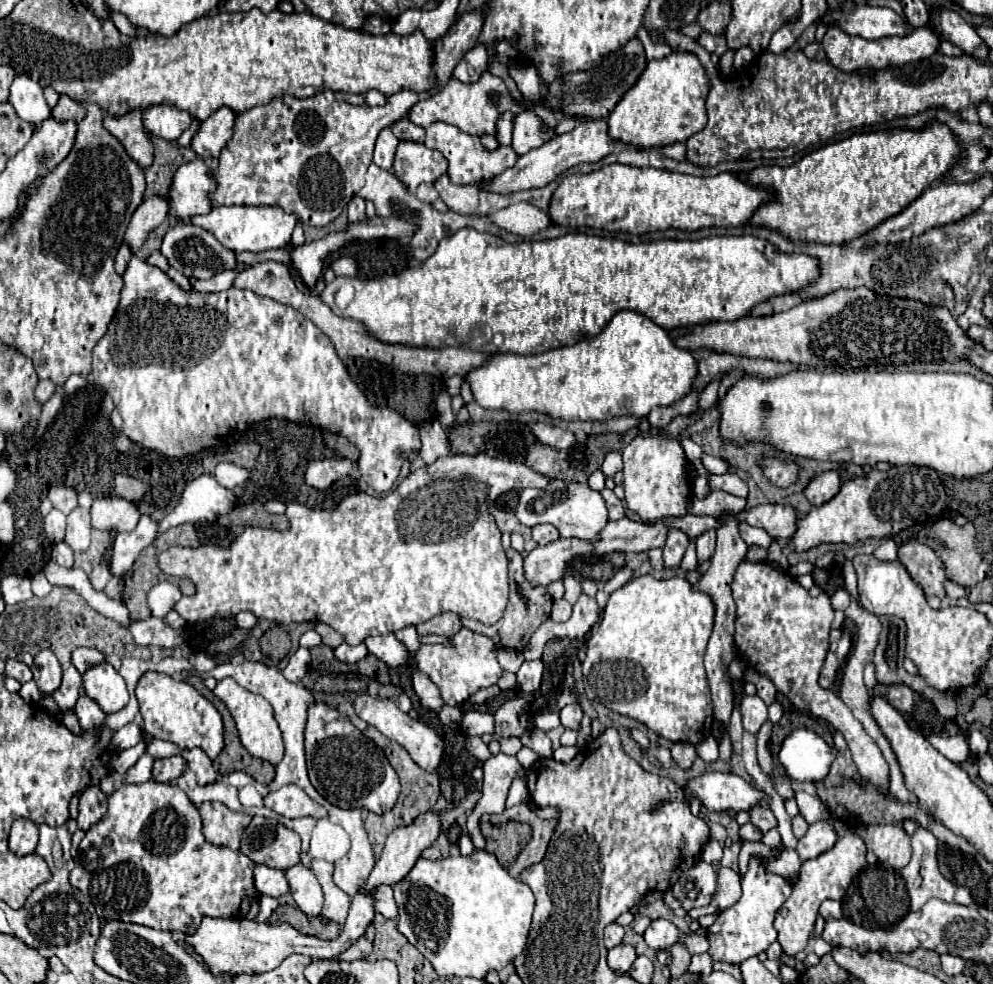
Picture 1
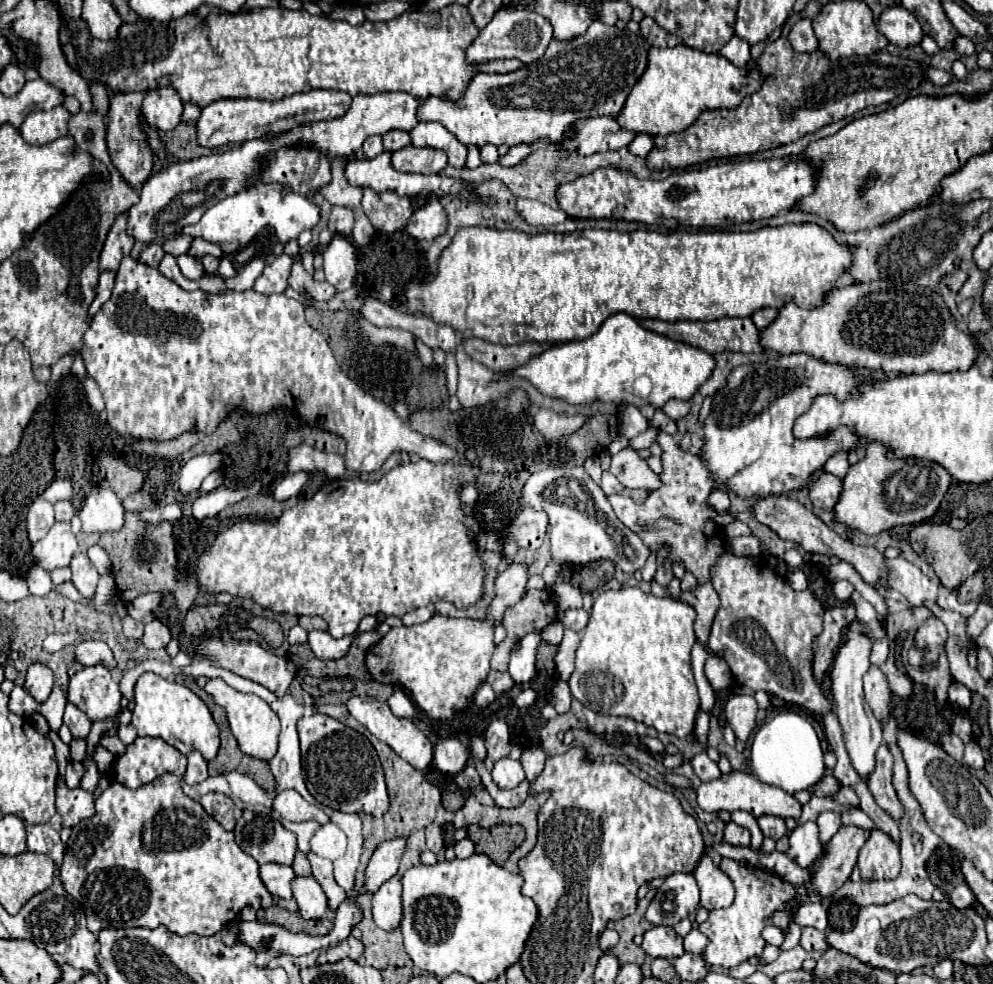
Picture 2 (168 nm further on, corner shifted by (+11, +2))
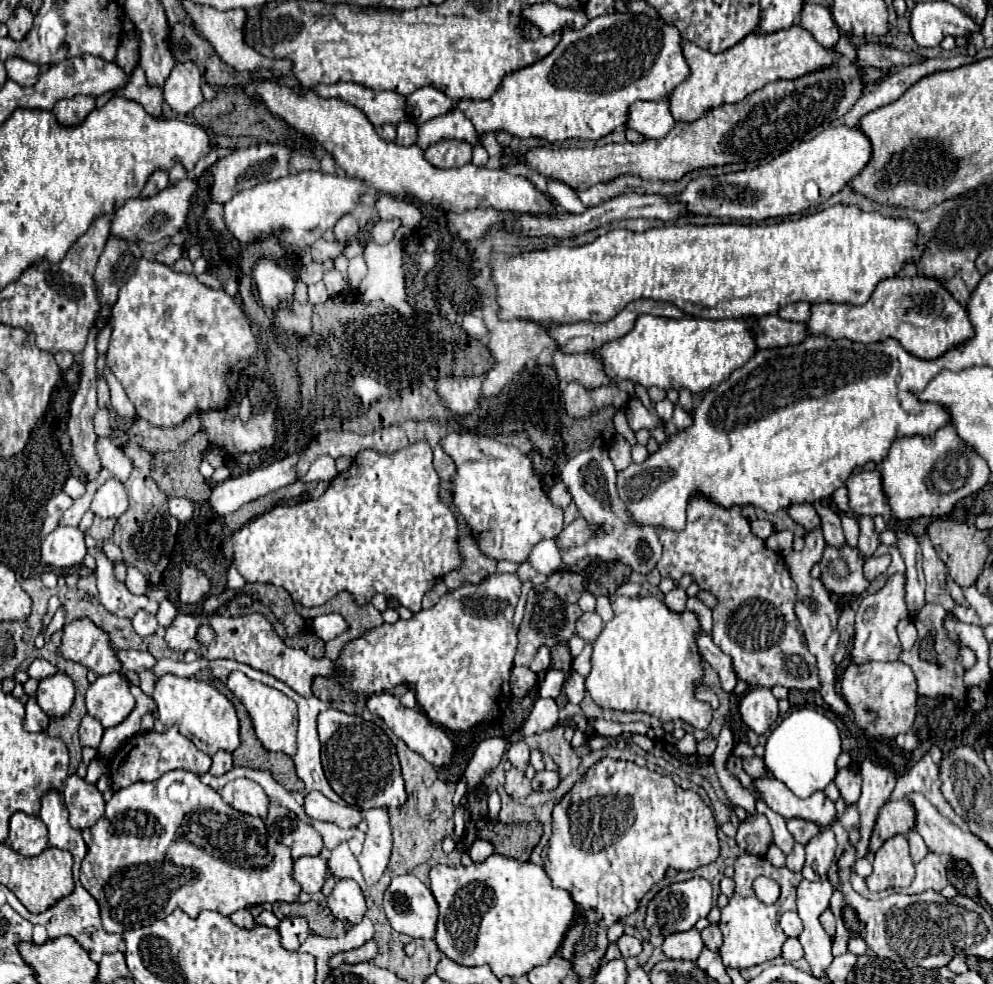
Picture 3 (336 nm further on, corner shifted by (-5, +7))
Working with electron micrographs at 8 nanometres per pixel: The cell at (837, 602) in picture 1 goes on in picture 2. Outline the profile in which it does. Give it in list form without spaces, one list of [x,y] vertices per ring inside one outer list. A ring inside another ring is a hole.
[[[836,581],[834,587],[832,587],[832,593],[838,601],[848,601],[854,593],[854,587],[848,583],[848,581]]]

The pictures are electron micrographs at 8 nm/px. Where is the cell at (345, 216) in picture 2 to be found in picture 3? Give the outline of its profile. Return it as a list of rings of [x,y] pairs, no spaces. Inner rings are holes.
[[[352,214],[342,216],[334,226],[334,234],[336,234],[338,242],[348,242],[350,238],[356,236],[356,232],[358,232],[358,222],[354,220]]]

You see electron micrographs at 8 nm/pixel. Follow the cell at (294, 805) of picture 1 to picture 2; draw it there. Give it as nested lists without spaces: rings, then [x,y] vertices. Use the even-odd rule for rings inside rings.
[[[292,789],[280,791],[272,801],[272,809],[288,821],[310,821],[310,819],[314,819],[318,823],[328,823],[330,821],[328,815],[322,809],[310,805],[308,801],[304,801],[300,797],[300,793],[296,793]]]

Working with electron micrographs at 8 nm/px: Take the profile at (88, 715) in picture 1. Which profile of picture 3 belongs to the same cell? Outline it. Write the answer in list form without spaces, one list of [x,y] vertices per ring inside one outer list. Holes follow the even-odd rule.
[[[86,714],[82,718],[82,724],[80,724],[78,734],[80,734],[80,746],[98,748],[100,740],[102,740],[102,734],[104,734],[104,728],[102,728],[102,724],[96,718],[92,718],[92,716]]]

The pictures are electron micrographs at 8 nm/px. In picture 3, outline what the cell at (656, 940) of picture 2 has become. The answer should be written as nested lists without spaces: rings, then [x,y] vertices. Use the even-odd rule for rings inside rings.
[[[696,928],[688,930],[688,932],[670,934],[662,944],[664,954],[674,960],[696,960],[700,956],[702,948],[704,948],[704,942]]]

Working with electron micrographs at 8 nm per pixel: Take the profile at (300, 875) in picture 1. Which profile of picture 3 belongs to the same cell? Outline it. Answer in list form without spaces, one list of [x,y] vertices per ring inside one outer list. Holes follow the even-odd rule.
[[[338,880],[332,894],[328,896],[328,908],[338,920],[358,924],[366,914],[366,900],[356,882]]]

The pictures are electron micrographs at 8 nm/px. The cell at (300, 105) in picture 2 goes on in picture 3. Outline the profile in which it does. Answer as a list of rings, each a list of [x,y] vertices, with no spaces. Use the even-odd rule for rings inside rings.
[[[336,82],[336,84],[318,84],[316,94],[322,98],[342,98],[344,102],[360,108],[374,126],[380,124],[400,124],[412,122],[410,114],[406,112],[406,96],[396,92],[376,92],[356,82]]]

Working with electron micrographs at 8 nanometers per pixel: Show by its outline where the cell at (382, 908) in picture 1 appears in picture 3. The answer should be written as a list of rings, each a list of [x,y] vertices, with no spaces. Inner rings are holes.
[[[402,874],[394,876],[392,884],[384,892],[384,912],[390,922],[390,926],[406,934],[410,938],[422,938],[422,940],[434,940],[436,936],[436,900],[432,898],[430,888],[420,882],[414,874]]]

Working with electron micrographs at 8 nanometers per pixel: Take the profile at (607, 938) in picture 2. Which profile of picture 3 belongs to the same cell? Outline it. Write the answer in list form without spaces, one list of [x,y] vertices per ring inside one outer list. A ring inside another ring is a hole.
[[[622,936],[620,940],[618,940],[618,948],[620,948],[620,952],[622,952],[622,958],[628,958],[628,956],[638,956],[640,952],[642,952],[642,942],[638,940],[638,938],[634,938],[634,936]]]

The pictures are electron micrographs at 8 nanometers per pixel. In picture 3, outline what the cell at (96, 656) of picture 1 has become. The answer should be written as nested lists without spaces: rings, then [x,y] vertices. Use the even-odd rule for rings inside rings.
[[[118,650],[118,658],[124,666],[124,670],[152,670],[156,666],[156,658],[150,652],[136,652],[136,650]]]

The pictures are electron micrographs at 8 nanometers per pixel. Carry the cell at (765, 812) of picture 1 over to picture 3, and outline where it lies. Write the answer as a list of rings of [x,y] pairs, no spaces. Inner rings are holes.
[[[792,818],[792,820],[788,820],[788,830],[796,842],[808,844],[820,832],[820,826],[816,826],[814,822],[802,820],[802,818]]]

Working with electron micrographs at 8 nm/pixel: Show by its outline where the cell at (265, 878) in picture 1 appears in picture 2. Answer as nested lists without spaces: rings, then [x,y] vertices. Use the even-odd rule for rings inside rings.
[[[264,863],[260,865],[260,879],[268,887],[268,891],[282,899],[292,899],[290,879],[294,877],[292,867],[278,865],[278,863]]]

